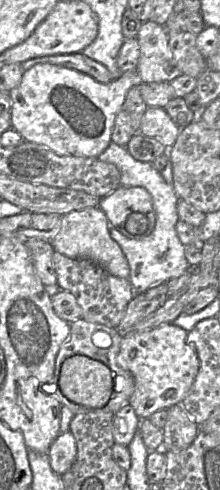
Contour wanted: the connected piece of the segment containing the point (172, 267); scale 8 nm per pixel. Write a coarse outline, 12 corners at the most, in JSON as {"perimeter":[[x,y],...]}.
{"perimeter":[[113,142],[98,157],[123,187],[143,187],[156,214],[136,240],[109,223],[136,294],[192,268],[176,232],[178,196],[150,162]]}

